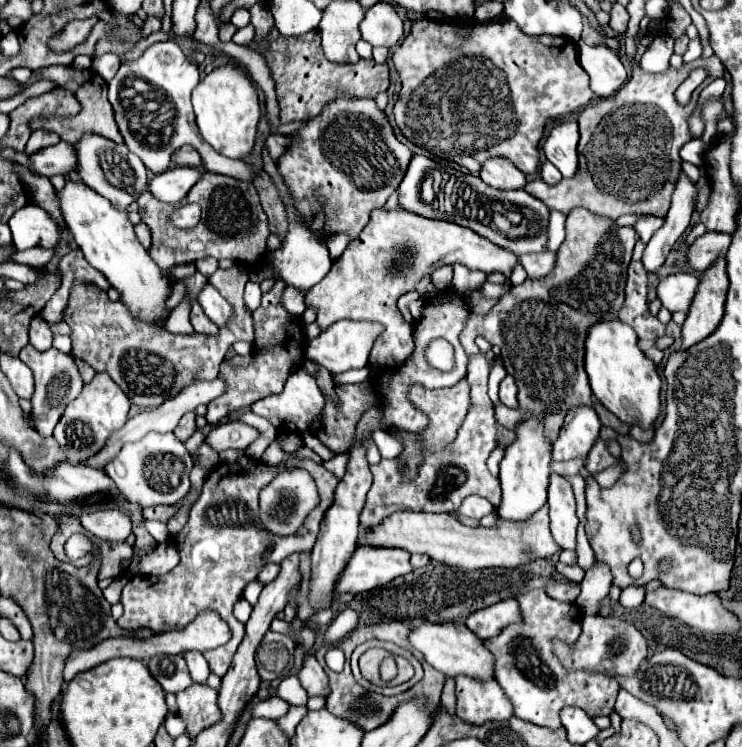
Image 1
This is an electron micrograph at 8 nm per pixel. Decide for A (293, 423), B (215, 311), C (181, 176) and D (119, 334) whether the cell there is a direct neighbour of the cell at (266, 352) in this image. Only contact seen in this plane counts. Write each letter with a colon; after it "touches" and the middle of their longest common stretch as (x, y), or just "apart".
A: touches (281, 389)
B: apart
C: apart
D: touches (253, 327)

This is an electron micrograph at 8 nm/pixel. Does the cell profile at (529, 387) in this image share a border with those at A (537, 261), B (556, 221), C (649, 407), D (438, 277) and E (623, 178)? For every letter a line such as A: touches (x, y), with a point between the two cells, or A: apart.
A: touches (547, 273)
B: touches (564, 235)
C: touches (584, 350)
D: apart
E: touches (591, 212)

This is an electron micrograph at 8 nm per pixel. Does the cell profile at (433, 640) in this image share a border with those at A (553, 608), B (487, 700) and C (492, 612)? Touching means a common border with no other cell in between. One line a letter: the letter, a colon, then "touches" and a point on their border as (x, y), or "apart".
A: touches (492, 657)
B: touches (473, 676)
C: touches (473, 633)

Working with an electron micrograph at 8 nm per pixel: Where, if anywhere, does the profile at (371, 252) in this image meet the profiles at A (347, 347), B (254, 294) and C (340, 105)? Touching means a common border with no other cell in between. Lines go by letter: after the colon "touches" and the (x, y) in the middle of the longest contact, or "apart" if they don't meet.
A: touches (360, 320)
B: apart
C: touches (366, 224)

